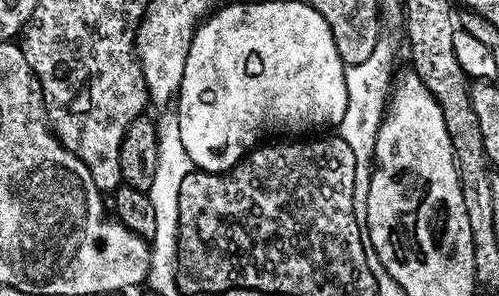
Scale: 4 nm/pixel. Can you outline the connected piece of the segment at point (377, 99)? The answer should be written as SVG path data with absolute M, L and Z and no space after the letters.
M385 35L377 41L373 54L364 63L346 68L347 103L345 116L337 127L338 136L345 139L353 148L354 155L354 185L353 211L355 222L360 227L368 223L369 185L372 182L374 169L376 137L385 120L387 104L393 87L393 59L395 57L395 41L390 35Z

